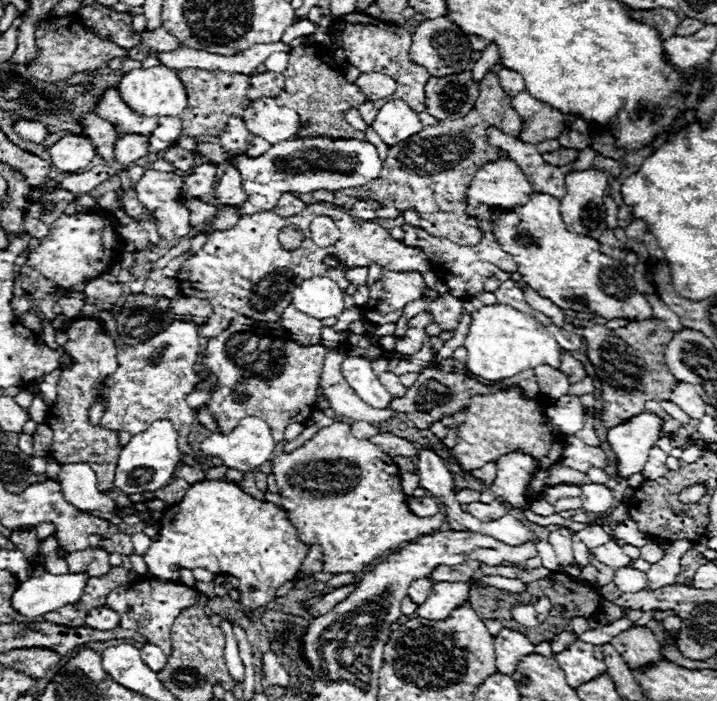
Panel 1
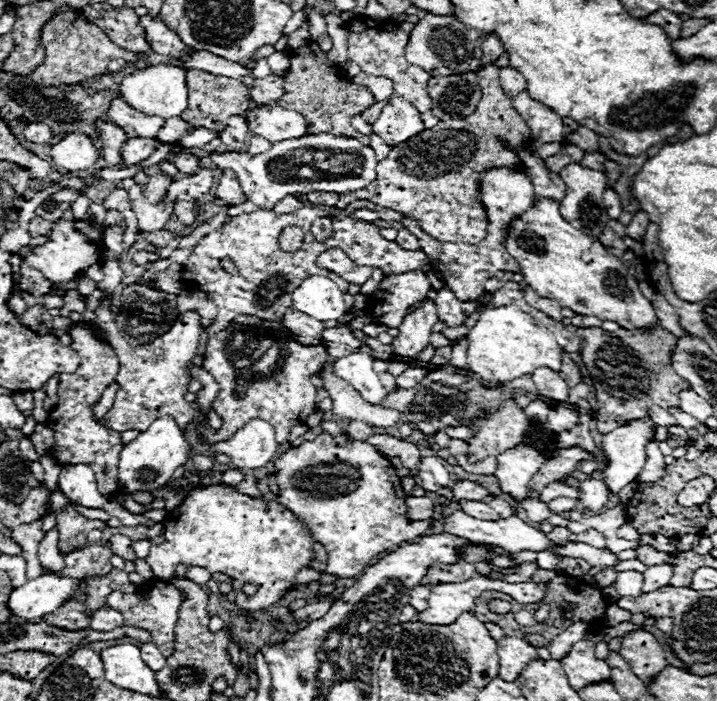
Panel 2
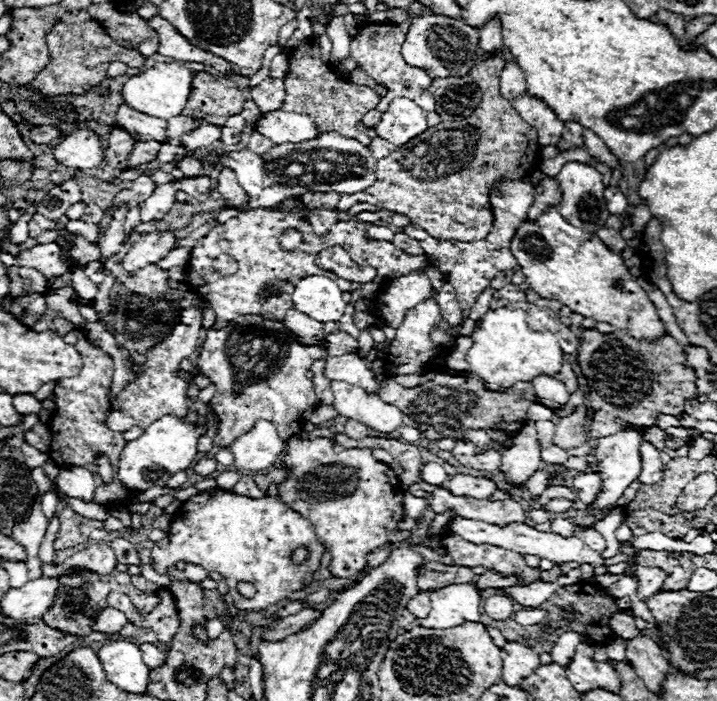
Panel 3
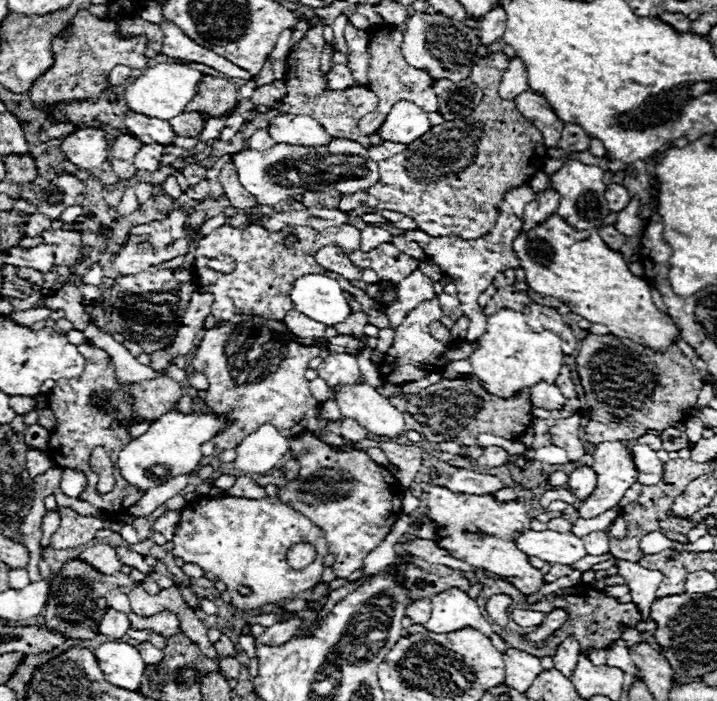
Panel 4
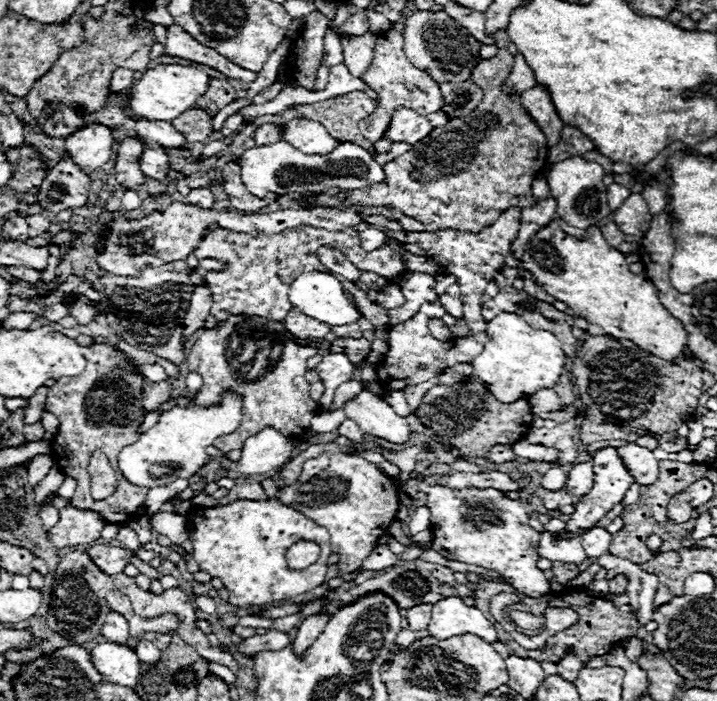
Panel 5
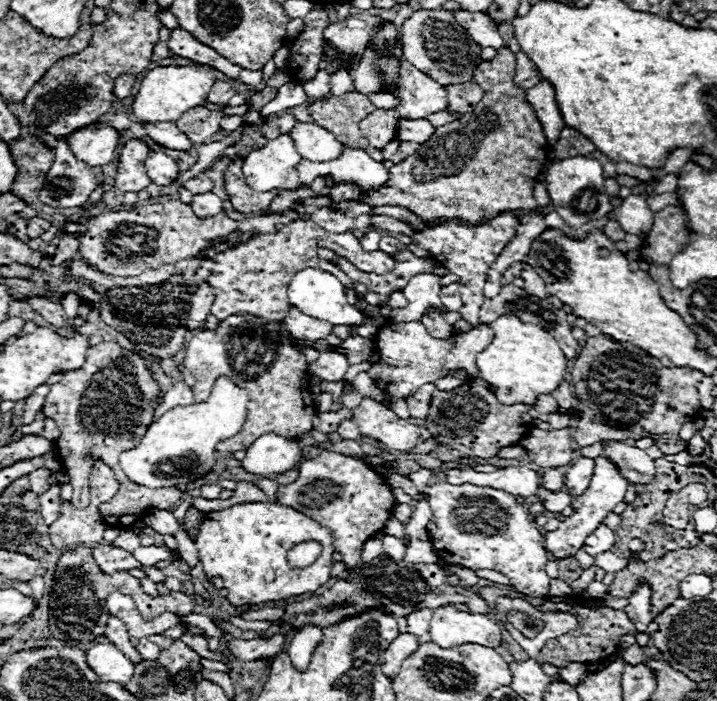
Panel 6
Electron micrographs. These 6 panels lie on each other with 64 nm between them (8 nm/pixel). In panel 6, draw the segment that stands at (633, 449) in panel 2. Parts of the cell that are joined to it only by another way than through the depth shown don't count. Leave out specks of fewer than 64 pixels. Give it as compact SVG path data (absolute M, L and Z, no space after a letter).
M604 456L596 458L594 462L596 462L596 466L594 466L594 476L590 480L590 488L582 496L572 500L574 514L568 516L564 522L560 522L558 530L544 534L544 548L554 560L564 560L564 558L574 556L584 546L586 536L590 536L590 532L594 532L594 528L598 528L598 524L602 524L602 520L614 510L614 506L618 502L624 502L628 480L622 478L618 468Z

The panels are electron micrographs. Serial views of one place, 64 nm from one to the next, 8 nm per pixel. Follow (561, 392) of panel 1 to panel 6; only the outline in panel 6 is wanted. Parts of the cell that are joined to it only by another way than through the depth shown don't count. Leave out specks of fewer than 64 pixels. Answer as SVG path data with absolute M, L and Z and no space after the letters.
M546 394L546 396L540 396L540 400L536 402L534 410L536 410L538 414L552 414L552 412L558 410L558 404L556 404L556 400L554 400L550 394Z

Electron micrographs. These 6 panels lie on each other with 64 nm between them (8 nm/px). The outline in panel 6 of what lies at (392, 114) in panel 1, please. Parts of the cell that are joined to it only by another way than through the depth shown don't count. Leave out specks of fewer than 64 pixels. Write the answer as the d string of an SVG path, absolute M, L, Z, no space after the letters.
M422 118L422 120L404 120L402 128L398 128L398 140L402 142L418 142L424 144L434 134L434 126Z

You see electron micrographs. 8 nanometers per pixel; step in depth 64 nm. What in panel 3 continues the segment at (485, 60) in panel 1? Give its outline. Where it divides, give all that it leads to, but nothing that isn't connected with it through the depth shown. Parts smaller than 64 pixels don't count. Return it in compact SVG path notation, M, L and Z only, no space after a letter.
M494 16L478 32L480 32L480 48L484 52L492 52L492 50L500 52L504 48L504 44L502 44L502 22L500 22L500 16Z

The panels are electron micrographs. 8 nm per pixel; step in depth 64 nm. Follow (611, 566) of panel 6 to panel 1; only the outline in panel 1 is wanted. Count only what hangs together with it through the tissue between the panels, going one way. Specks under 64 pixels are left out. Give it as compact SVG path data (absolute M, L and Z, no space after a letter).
M674 540L670 548L664 552L664 558L650 566L646 572L648 584L646 588L662 588L666 584L676 584L676 576L680 572L680 558L692 548L690 540Z

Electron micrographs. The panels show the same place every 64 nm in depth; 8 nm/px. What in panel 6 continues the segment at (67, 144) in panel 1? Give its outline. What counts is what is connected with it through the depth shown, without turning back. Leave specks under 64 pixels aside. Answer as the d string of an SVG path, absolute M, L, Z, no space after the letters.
M96 122L80 128L78 132L72 132L68 136L68 142L78 160L90 166L104 166L114 160L118 138L118 130L112 128L108 122Z

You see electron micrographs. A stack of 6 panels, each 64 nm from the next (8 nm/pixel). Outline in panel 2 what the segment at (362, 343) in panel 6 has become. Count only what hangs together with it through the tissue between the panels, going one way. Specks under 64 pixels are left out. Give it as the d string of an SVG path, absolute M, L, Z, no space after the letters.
M344 326L324 330L322 344L326 346L330 358L342 358L342 356L354 354L354 352L358 352L360 346L362 346L362 342L360 342L358 338L354 338L352 332L350 332L348 328L344 328Z

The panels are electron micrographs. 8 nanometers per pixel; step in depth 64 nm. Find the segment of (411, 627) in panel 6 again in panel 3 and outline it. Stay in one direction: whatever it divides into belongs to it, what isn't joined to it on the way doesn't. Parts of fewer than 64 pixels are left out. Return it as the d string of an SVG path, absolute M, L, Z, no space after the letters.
M418 592L406 606L416 618L426 618L430 614L430 592Z

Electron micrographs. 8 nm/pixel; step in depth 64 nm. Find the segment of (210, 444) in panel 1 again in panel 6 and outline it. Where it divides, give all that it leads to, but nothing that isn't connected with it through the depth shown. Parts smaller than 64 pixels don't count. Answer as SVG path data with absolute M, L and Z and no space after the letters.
M276 434L260 436L250 450L246 450L246 458L242 466L246 472L258 476L272 476L284 474L292 468L300 468L302 448L296 440L288 440Z

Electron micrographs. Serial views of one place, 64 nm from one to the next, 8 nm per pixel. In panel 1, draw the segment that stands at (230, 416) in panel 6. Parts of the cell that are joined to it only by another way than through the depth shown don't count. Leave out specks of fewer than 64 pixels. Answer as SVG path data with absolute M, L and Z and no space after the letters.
M156 420L144 432L132 436L132 440L120 450L114 488L136 494L136 492L154 492L166 486L174 474L174 468L182 460L182 452L178 448L178 432L174 430L170 420Z

